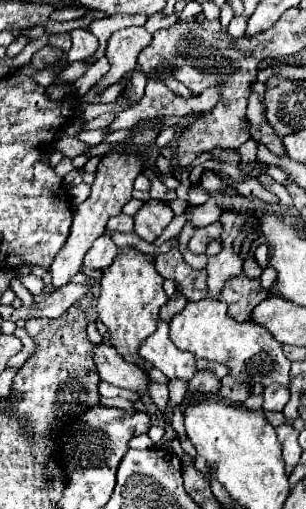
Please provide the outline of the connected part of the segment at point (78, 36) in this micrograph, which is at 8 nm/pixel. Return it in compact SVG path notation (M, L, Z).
M77 28L71 31L72 47L68 53L68 62L73 63L88 57L88 50L94 50L94 38L86 29Z

